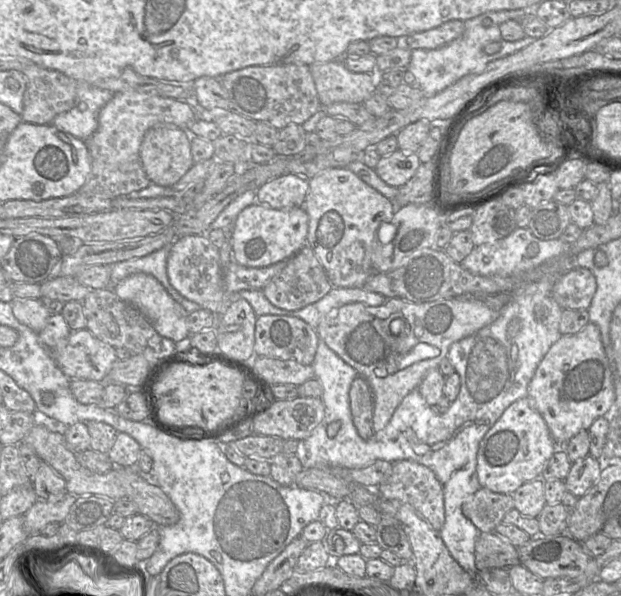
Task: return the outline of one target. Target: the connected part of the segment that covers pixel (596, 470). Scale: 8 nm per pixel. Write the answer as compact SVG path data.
M588 455L571 464L564 480L566 490L576 497L582 497L600 477L601 469L598 459Z

